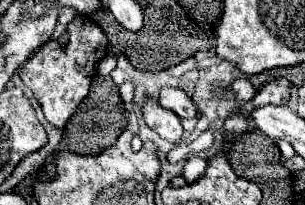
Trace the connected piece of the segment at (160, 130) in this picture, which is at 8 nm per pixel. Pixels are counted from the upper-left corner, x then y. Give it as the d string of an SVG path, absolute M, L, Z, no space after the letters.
M145 95L145 101L141 103L141 115L143 115L143 121L147 123L147 127L151 127L159 137L163 137L171 143L181 141L181 137L183 137L181 119L173 111L155 103L149 95Z

